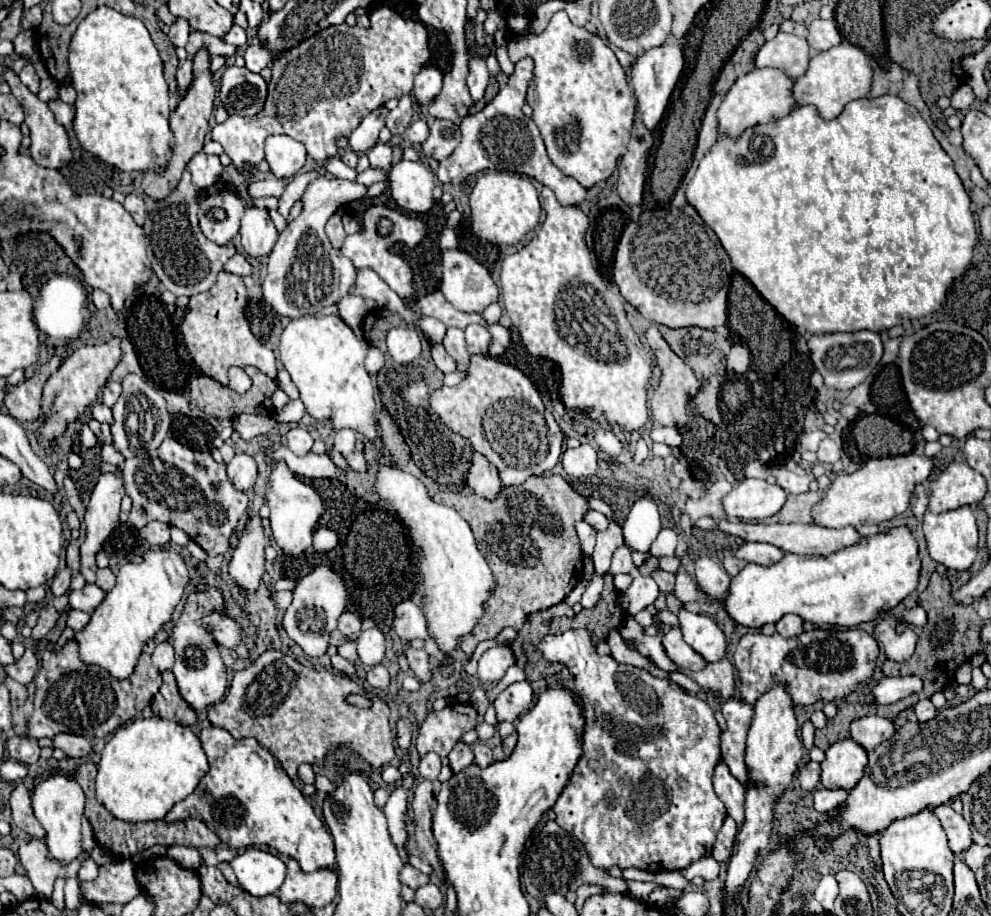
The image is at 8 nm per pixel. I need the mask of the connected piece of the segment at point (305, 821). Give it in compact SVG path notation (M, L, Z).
M209 726L199 734L209 760L209 772L195 792L175 804L165 822L197 818L231 848L263 848L265 844L277 852L295 858L305 872L317 868L335 870L335 844L323 822L315 816L303 794L295 788L281 762L263 748L255 738L235 740L225 728Z

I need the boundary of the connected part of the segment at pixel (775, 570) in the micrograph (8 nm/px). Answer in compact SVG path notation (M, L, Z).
M901 526L891 532L883 532L879 536L871 536L865 542L843 548L829 556L793 556L785 554L773 566L747 564L729 586L729 596L723 606L729 616L747 628L761 628L763 624L775 624L785 614L797 614L813 624L839 624L845 628L853 628L861 622L869 622L883 612L893 610L905 596L909 596L917 588L921 570L921 560L917 554L917 542L911 536L909 528Z

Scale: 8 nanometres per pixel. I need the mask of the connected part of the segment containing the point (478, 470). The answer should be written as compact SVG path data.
M473 452L471 466L467 470L467 484L479 496L493 500L501 490L501 480L497 476L497 468L485 460L479 452Z

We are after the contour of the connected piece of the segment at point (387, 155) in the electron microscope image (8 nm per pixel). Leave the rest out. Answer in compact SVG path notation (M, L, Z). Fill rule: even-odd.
M377 142L367 152L367 156L371 160L371 166L375 166L375 168L389 168L389 164L391 164L391 146L383 144L383 142Z

